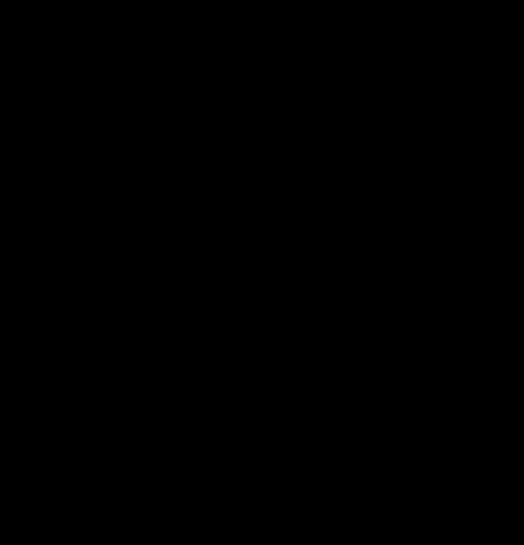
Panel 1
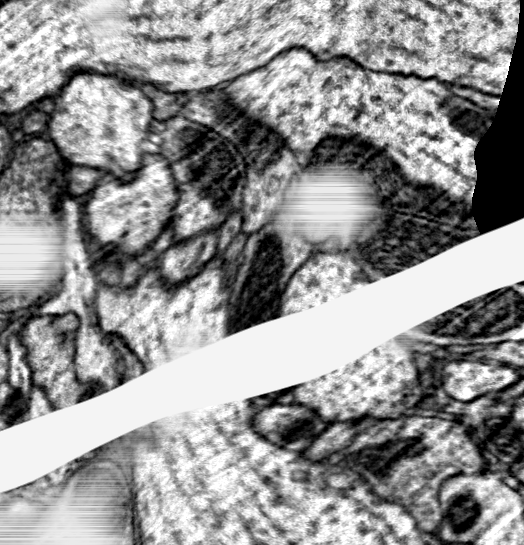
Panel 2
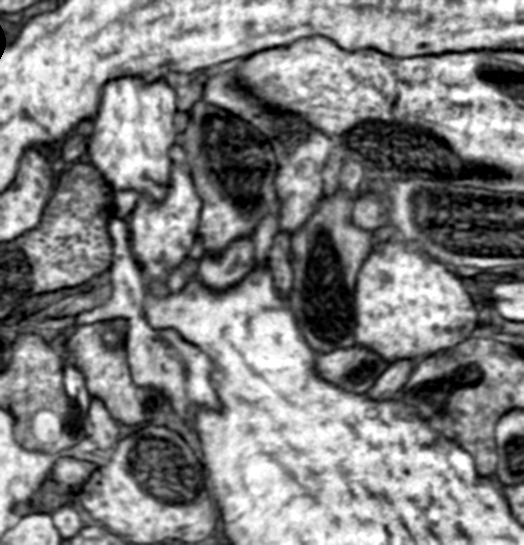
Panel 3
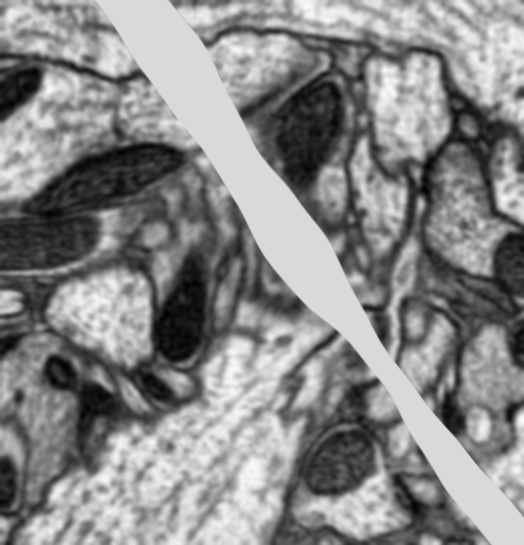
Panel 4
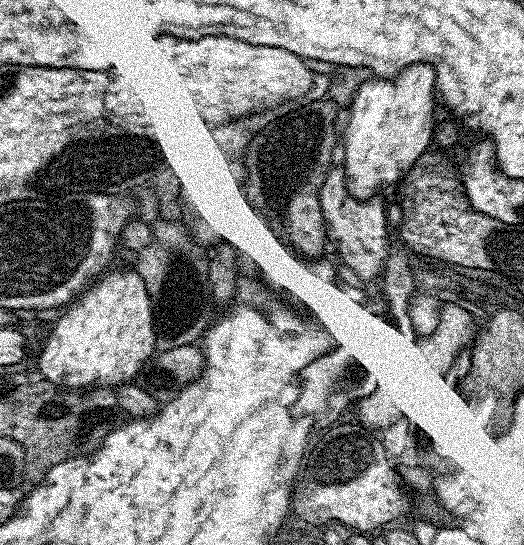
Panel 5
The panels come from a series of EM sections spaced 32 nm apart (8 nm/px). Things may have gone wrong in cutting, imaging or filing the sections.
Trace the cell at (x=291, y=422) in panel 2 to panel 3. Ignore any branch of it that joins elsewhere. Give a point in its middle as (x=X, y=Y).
(x=351, y=369)

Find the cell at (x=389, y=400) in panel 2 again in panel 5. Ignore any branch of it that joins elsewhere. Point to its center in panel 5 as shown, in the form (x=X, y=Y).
(x=106, y=340)

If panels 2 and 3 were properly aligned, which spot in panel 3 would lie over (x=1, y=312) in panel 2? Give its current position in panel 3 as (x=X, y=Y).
(x=51, y=321)

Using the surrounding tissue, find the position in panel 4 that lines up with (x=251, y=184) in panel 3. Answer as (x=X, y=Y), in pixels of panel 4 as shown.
(x=298, y=152)

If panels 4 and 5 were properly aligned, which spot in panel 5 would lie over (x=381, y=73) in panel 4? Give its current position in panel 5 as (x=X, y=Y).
(x=372, y=97)

